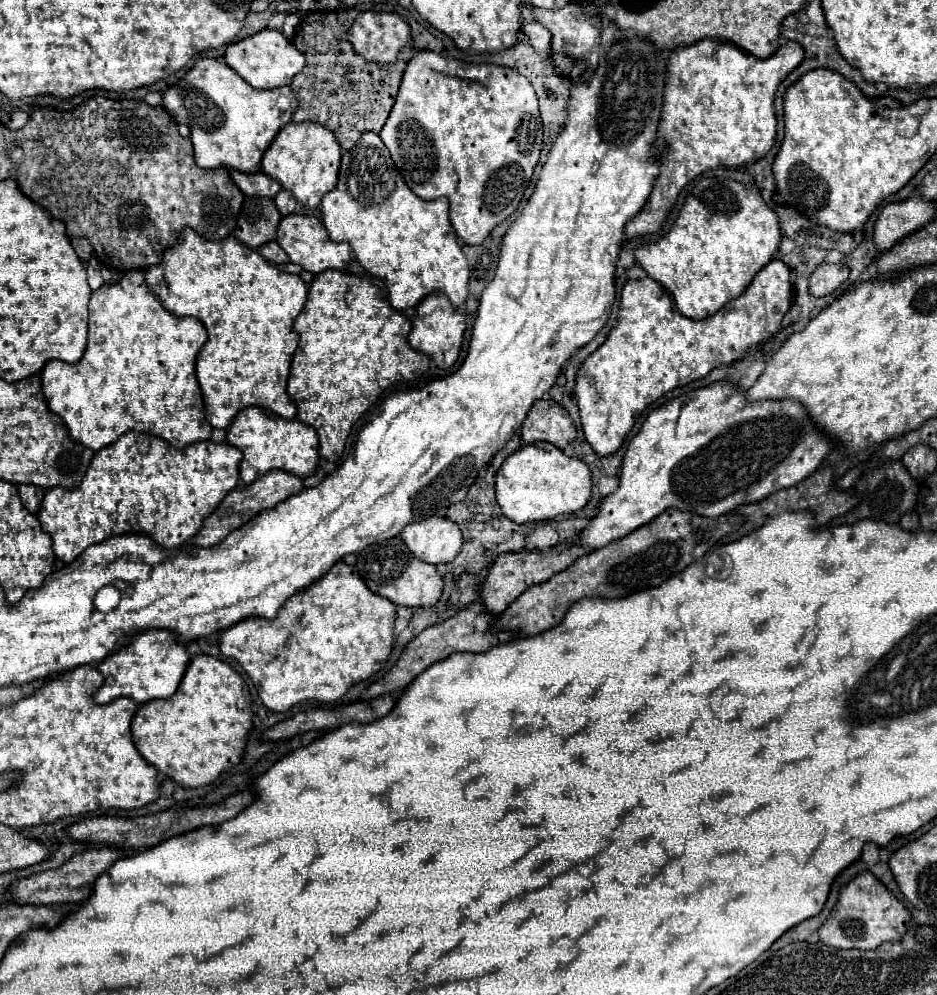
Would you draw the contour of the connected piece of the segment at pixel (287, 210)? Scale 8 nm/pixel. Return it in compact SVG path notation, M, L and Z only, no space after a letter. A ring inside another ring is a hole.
M280 190L280 192L276 194L274 202L276 202L276 206L278 206L278 210L280 210L282 216L296 212L296 198L294 198L288 190Z

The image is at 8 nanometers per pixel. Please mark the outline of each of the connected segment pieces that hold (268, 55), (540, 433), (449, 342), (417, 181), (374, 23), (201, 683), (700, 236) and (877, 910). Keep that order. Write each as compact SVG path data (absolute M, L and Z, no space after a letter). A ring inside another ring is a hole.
M264 28L236 44L230 44L226 48L226 54L224 54L224 60L226 64L236 70L250 86L254 88L262 88L262 90L268 90L268 88L278 88L278 86L286 86L292 82L292 78L302 72L304 68L304 54L298 52L294 48L294 44L278 30L270 30L270 28Z
M538 400L522 424L522 438L526 444L544 440L564 450L576 438L576 428L566 408L554 400Z
M430 294L414 308L408 344L414 346L416 350L424 352L426 356L430 356L438 368L446 370L456 362L456 358L460 354L464 330L466 330L466 316L460 314L444 294Z
M416 50L406 62L402 84L392 112L380 130L396 168L422 200L440 196L450 202L450 222L464 244L482 244L520 204L542 150L542 120L538 100L528 78L494 64L468 64L442 58L434 50Z
M366 10L360 12L348 32L348 42L352 44L354 52L362 56L366 62L374 62L378 66L390 66L402 54L402 48L410 46L410 26L408 22L396 12L374 12Z
M194 656L178 690L164 700L138 706L132 720L132 740L140 756L180 786L198 788L214 782L224 770L240 762L253 712L242 676L214 656Z
M710 178L708 188L700 198L686 196L682 210L678 212L670 232L666 232L662 238L642 244L634 250L636 262L648 272L650 278L654 278L658 284L662 284L670 296L674 298L676 308L692 320L704 320L720 310L722 304L734 300L740 296L754 274L766 266L780 244L780 226L776 212L762 200L758 192L746 190L740 182L730 178Z
M860 872L854 880L840 888L840 898L828 920L818 928L820 942L832 948L874 950L882 942L900 940L910 926L910 912L884 888L872 872Z

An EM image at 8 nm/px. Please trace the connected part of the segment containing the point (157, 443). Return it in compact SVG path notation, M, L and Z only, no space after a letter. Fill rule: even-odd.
M138 432L122 434L114 444L98 450L80 482L74 490L50 488L40 504L38 520L42 530L50 534L54 546L54 554L70 564L78 558L88 546L104 542L112 536L128 534L128 532L146 532L150 534L160 546L172 550L180 544L188 542L196 536L202 528L206 516L220 504L220 500L238 486L238 464L242 460L242 452L236 446L226 442L194 442L182 450L170 446L168 442Z

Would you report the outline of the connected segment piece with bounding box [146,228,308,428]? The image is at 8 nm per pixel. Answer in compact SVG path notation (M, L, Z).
M186 228L180 232L178 244L166 250L164 262L146 270L146 284L168 312L176 316L194 316L208 330L208 340L196 360L196 376L202 390L206 418L214 428L226 428L232 418L248 406L266 408L288 420L296 416L296 406L286 394L286 380L292 354L298 346L298 334L294 332L292 322L304 308L308 294L300 276L278 270L264 256L238 242L234 236L210 242L192 228Z

